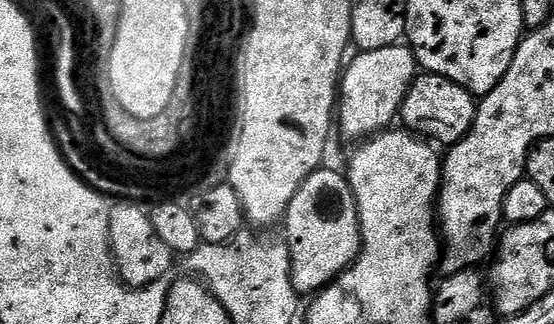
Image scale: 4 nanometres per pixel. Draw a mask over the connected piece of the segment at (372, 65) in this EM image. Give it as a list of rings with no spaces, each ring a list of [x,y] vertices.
[[[407,45],[360,51],[353,63],[343,68],[338,84],[338,131],[348,139],[363,141],[391,128],[417,74],[416,55]]]

